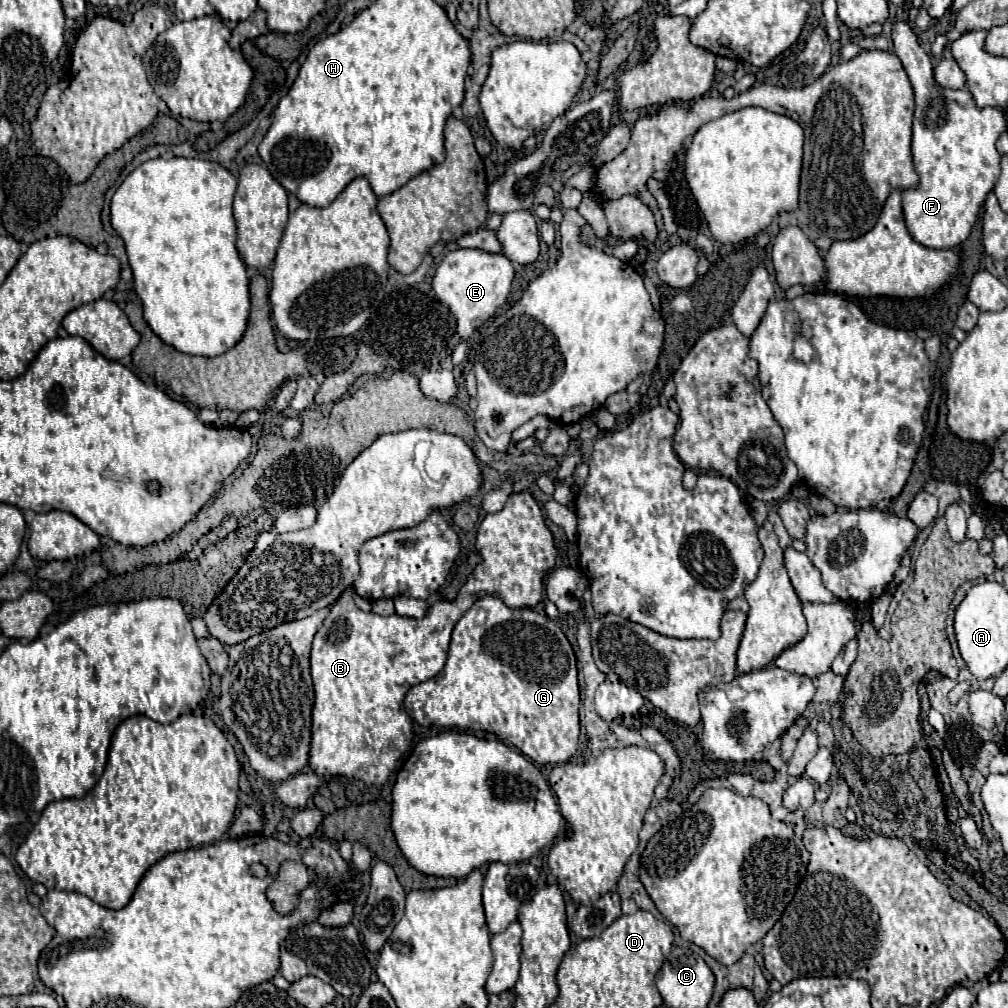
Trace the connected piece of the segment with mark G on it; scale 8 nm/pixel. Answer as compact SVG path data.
M484 596L456 622L442 672L412 686L406 694L404 708L406 714L422 726L492 732L536 764L562 764L578 750L580 692L576 674L574 650L558 624L544 614L542 606L510 608L500 598Z

